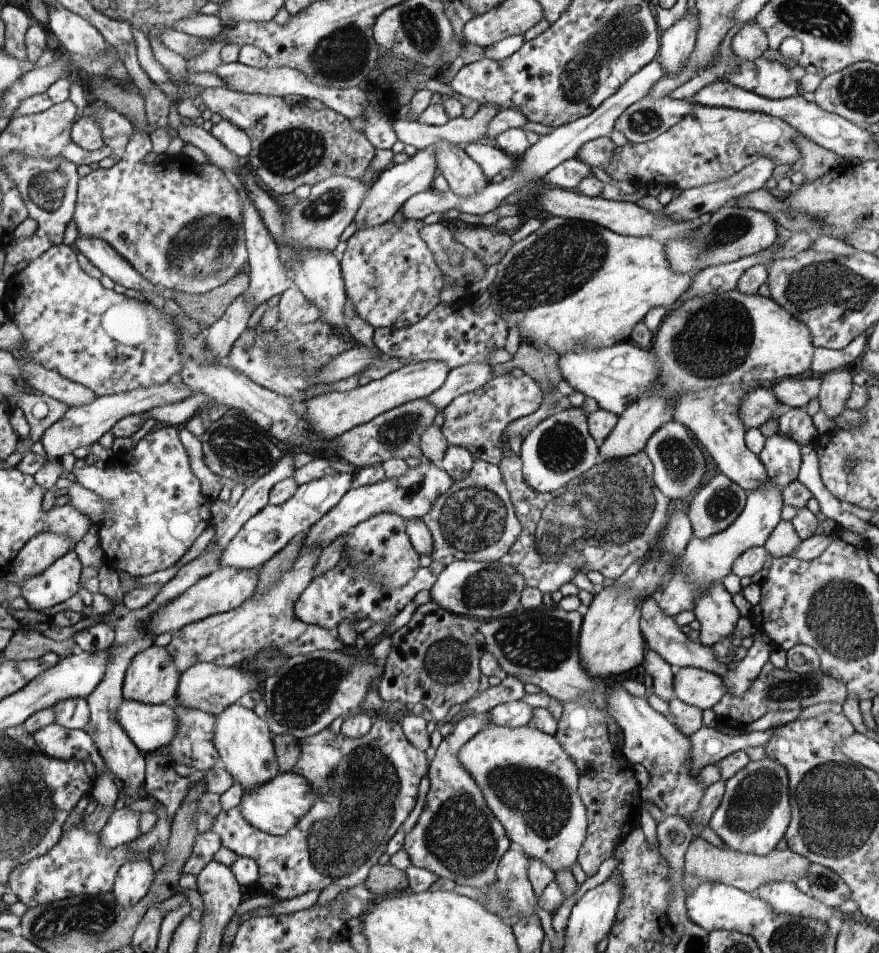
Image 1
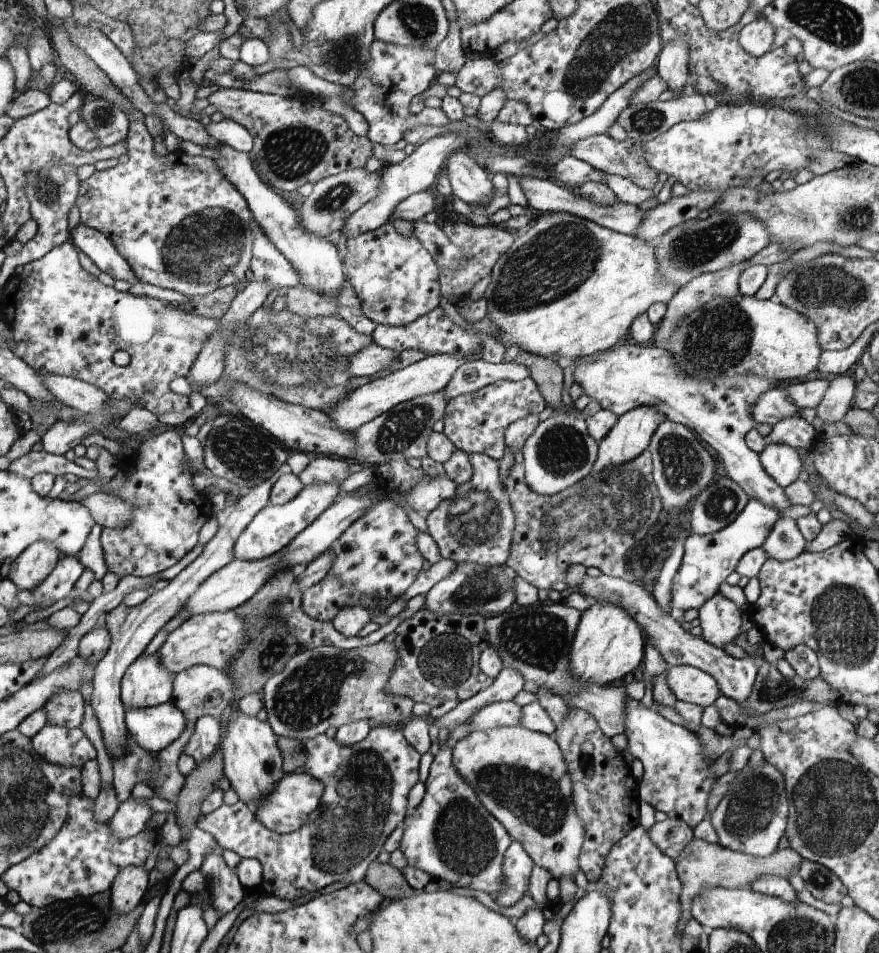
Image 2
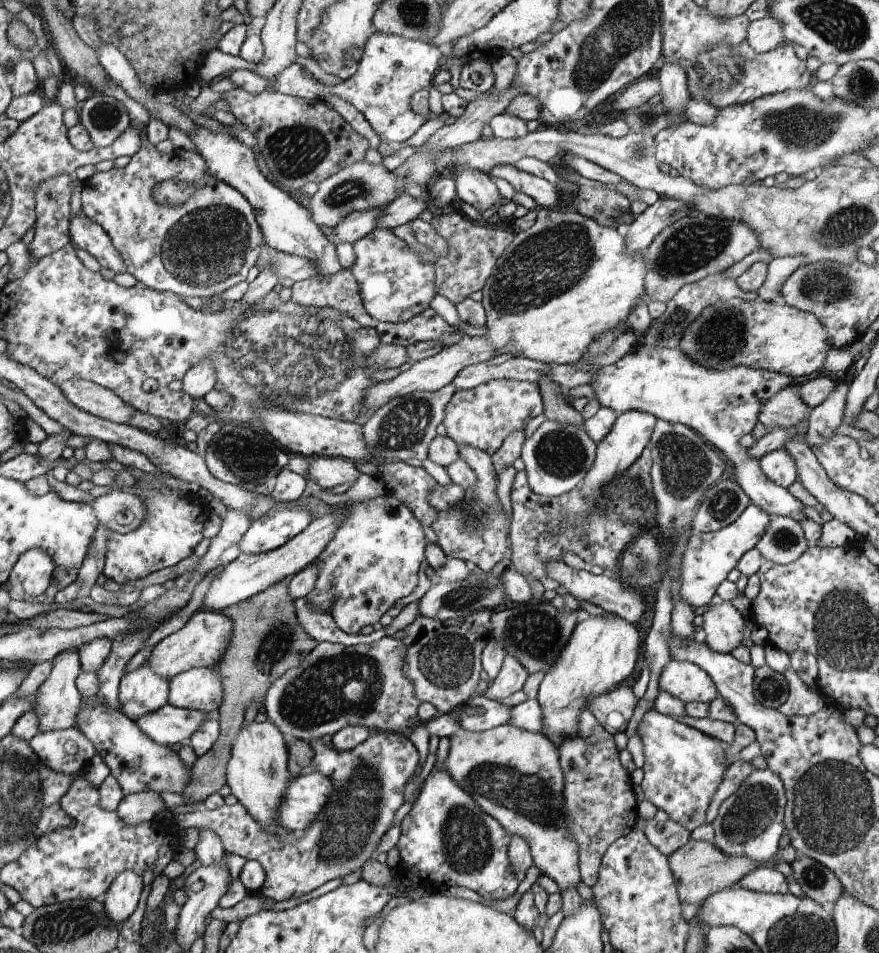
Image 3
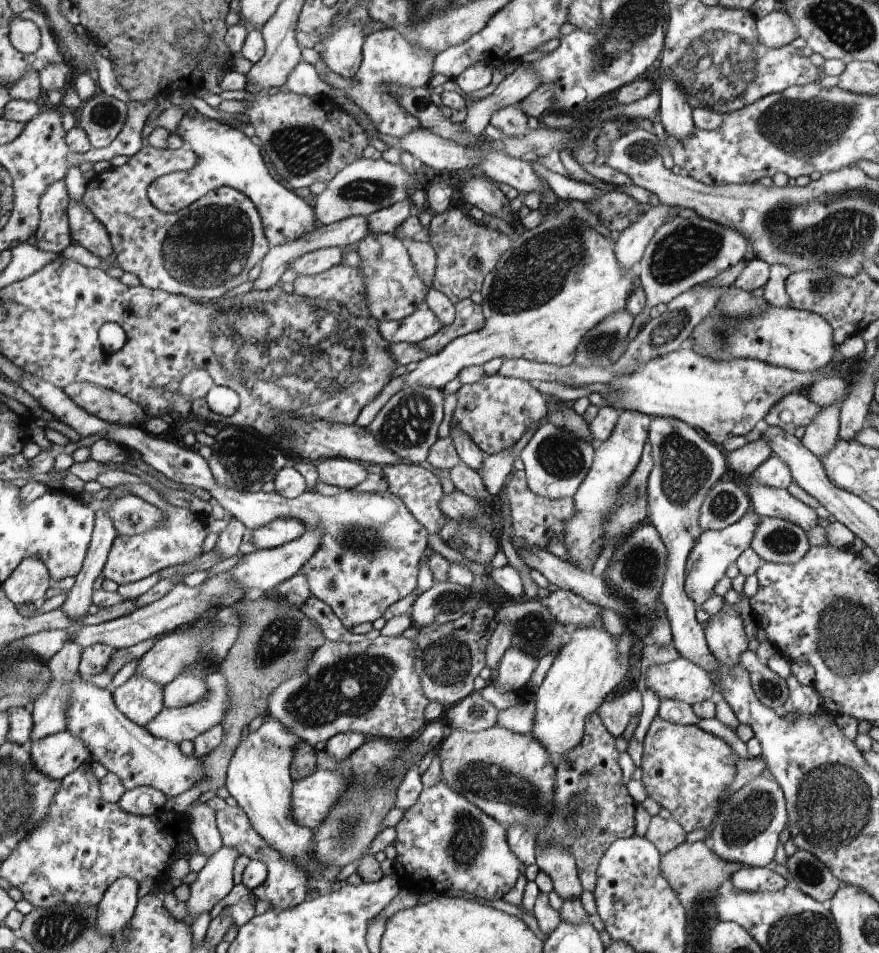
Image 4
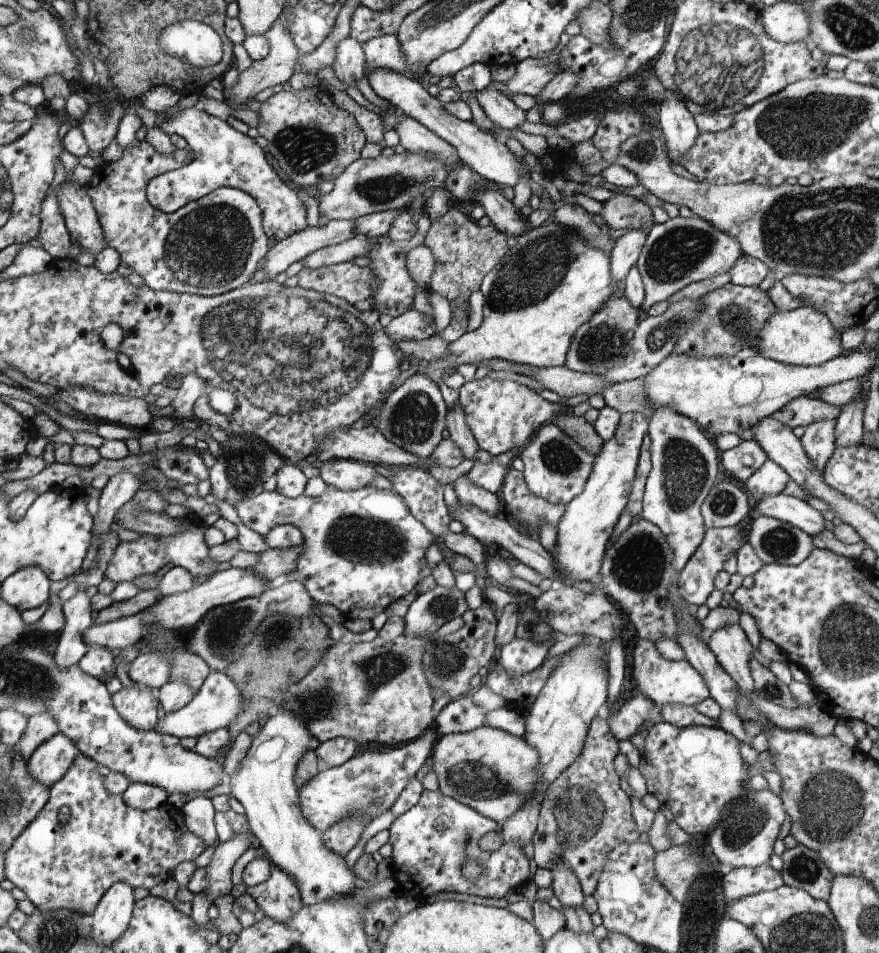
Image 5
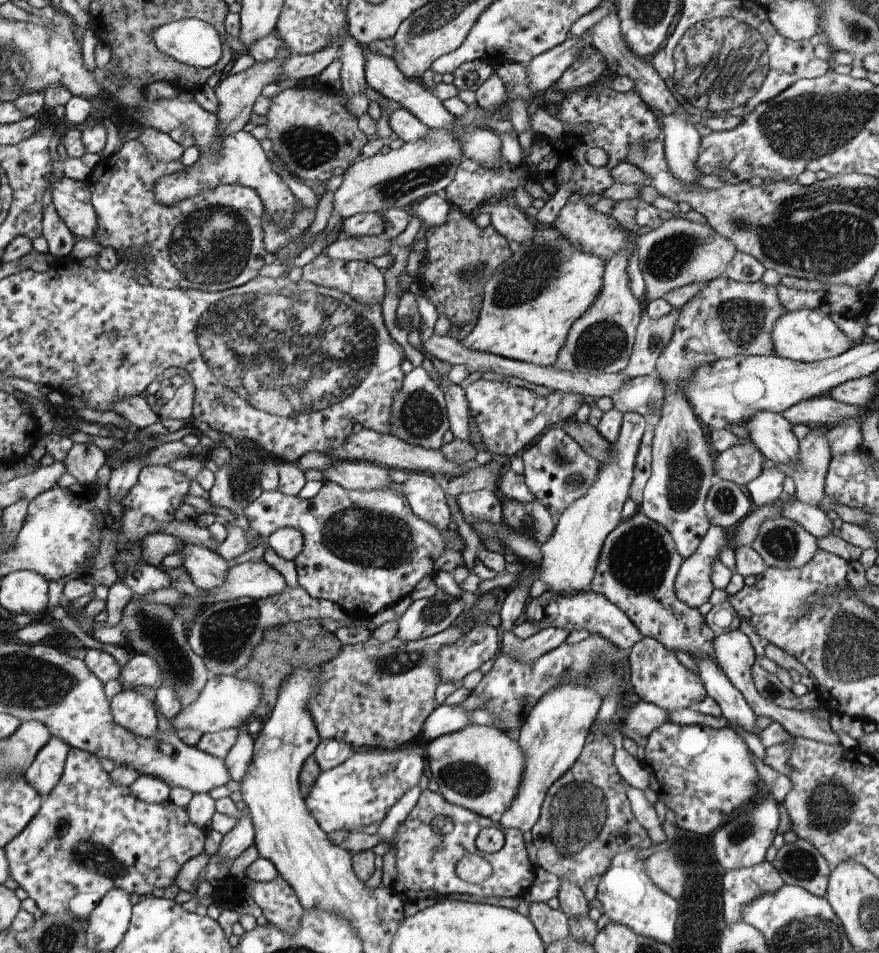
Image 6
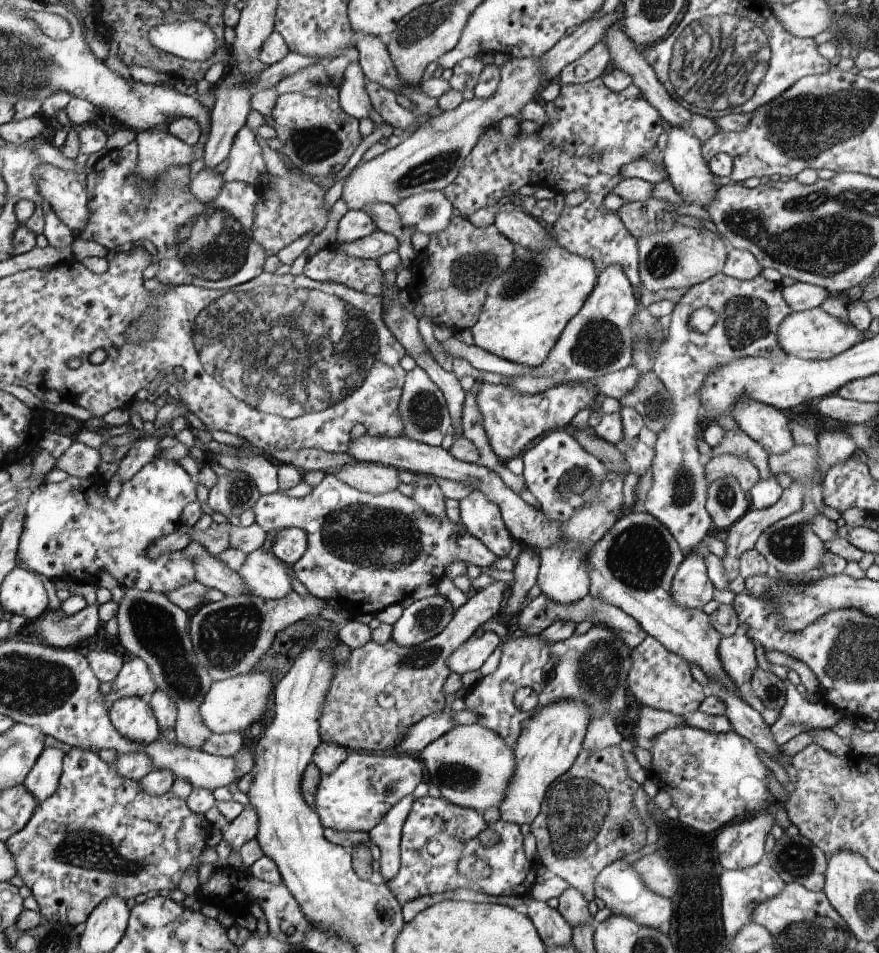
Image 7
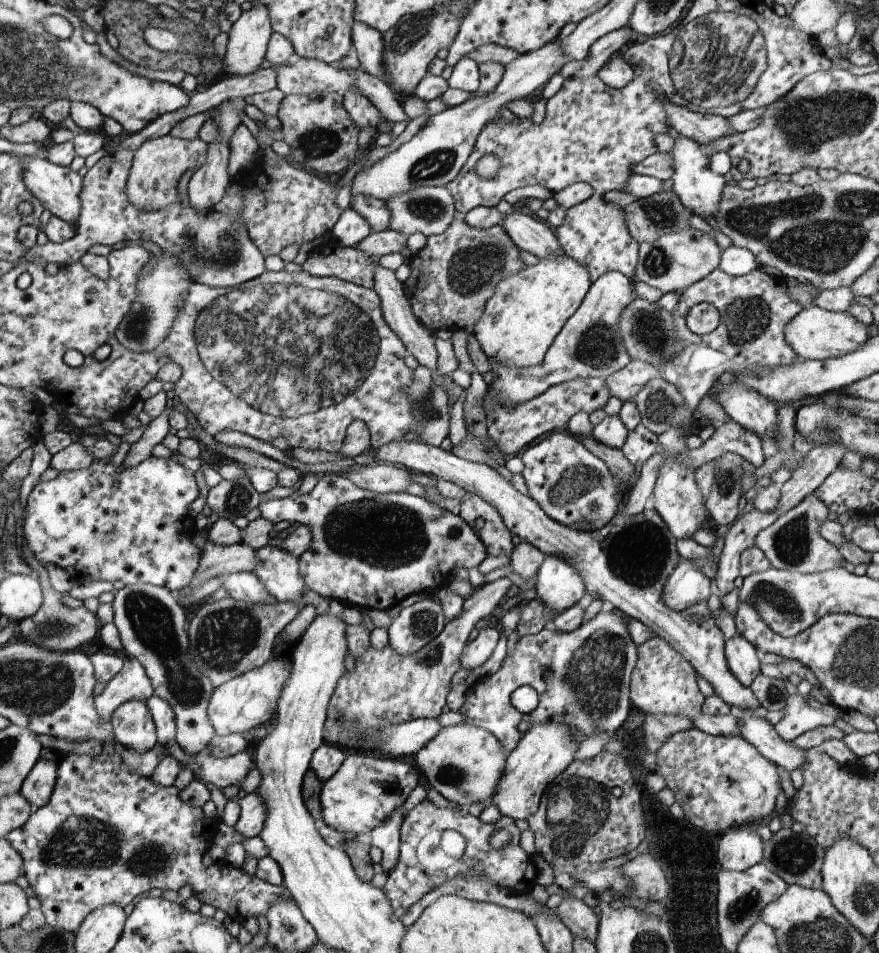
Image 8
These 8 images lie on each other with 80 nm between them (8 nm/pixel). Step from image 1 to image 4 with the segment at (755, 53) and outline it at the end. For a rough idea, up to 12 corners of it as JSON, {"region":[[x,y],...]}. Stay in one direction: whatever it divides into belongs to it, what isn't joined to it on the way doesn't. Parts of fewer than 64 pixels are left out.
{"region":[[784,9],[757,19],[759,43],[781,47],[799,37]]}

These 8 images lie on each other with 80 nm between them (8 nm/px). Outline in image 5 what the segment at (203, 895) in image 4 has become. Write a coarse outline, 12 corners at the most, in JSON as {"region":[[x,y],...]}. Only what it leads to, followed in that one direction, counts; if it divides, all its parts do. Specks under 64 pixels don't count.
{"region":[[246,832],[216,847],[206,866],[204,898],[212,903],[234,888],[232,868],[250,847]]}

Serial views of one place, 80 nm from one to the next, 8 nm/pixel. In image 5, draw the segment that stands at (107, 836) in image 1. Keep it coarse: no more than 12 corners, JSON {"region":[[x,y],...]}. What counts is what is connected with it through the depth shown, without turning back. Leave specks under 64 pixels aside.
{"region":[[130,783],[122,794],[126,806],[148,812],[167,804],[164,788]]}

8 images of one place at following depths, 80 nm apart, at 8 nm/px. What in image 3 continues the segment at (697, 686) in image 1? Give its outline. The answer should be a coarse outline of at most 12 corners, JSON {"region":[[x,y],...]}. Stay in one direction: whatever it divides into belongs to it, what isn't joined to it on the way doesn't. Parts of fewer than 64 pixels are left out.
{"region":[[670,659],[659,690],[685,703],[710,704],[720,696],[697,664]]}

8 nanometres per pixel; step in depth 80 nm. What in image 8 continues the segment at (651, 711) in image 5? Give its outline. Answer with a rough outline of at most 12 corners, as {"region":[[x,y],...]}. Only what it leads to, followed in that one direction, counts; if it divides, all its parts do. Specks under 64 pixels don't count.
{"region":[[650,716],[642,726],[651,753],[676,732],[694,727],[680,716]]}

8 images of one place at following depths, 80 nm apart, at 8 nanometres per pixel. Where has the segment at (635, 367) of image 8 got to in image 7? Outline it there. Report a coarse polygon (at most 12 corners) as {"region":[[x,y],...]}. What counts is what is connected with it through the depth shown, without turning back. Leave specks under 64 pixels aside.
{"region":[[628,368],[586,380],[619,400],[636,386],[640,372]]}

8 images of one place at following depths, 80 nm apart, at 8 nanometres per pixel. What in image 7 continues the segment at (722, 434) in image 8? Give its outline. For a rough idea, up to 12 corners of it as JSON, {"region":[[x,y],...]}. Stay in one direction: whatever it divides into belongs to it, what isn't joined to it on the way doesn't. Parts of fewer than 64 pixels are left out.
{"region":[[740,428],[728,430],[701,460],[742,454],[758,468],[759,482],[772,476],[769,455]]}

